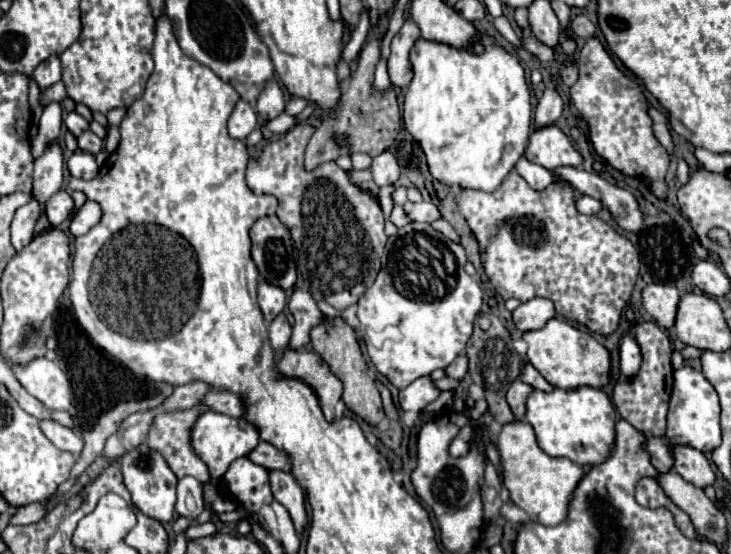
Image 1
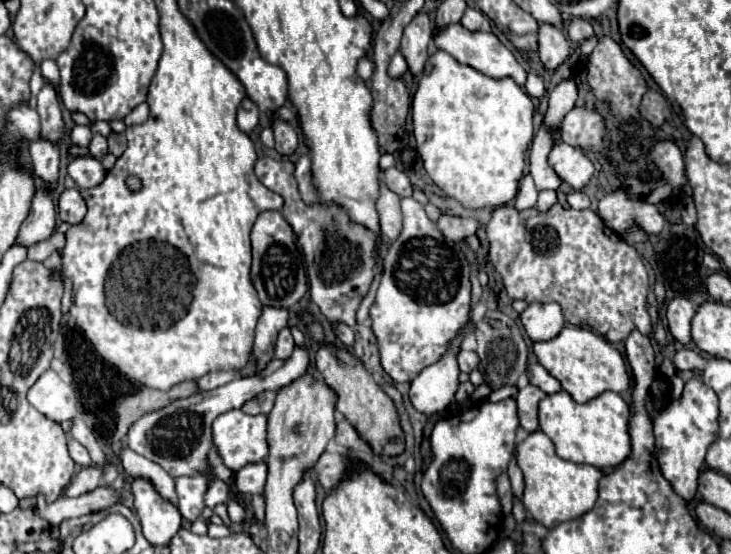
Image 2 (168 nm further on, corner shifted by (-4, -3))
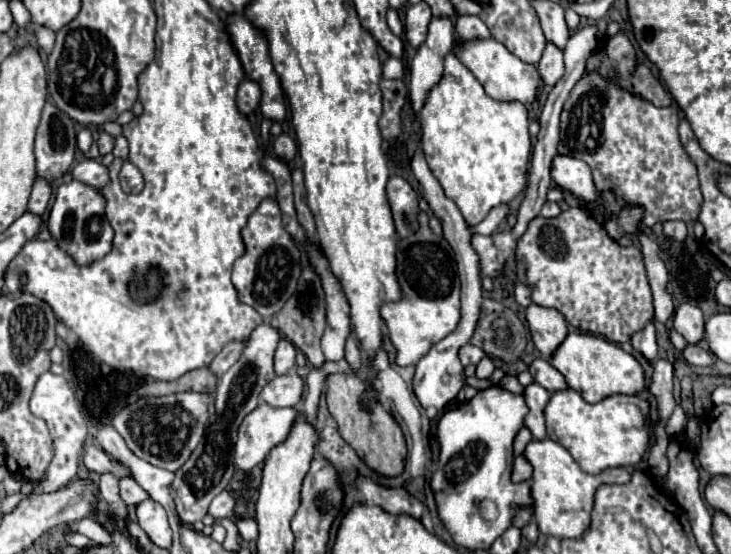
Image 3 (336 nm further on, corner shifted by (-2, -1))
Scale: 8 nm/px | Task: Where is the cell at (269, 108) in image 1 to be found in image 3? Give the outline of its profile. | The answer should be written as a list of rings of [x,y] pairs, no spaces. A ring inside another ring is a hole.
[[[279,135],[273,143],[273,149],[275,149],[275,155],[281,159],[281,161],[293,161],[295,153],[297,153],[297,145],[295,141],[289,137],[289,135]]]

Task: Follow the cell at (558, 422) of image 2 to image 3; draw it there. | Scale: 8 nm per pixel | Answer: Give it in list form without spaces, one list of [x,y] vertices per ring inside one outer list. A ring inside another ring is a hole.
[[[565,389],[565,391],[553,393],[551,401],[547,403],[547,409],[545,409],[547,437],[557,441],[559,445],[563,445],[585,473],[595,475],[609,467],[635,467],[643,459],[643,455],[647,453],[649,443],[651,443],[649,415],[651,415],[649,403],[637,395],[611,395],[599,403],[591,405],[577,391]]]

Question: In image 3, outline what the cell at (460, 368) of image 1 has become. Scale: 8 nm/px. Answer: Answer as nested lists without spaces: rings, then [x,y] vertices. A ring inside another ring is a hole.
[[[467,343],[467,345],[463,345],[463,347],[459,349],[459,359],[461,359],[461,363],[463,363],[463,365],[479,363],[483,357],[485,357],[483,349],[479,349],[479,347],[471,345],[471,343]]]

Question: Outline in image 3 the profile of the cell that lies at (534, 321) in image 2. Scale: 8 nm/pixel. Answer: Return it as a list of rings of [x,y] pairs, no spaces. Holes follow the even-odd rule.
[[[535,303],[527,307],[527,323],[535,347],[541,351],[543,359],[551,359],[557,347],[567,337],[567,321],[557,309],[543,309]]]

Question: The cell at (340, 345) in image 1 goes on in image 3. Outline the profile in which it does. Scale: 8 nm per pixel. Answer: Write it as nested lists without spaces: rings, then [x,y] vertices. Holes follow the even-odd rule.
[[[355,373],[351,375],[329,375],[327,377],[327,407],[331,417],[337,421],[337,429],[347,445],[355,449],[355,453],[363,459],[367,467],[371,467],[375,473],[383,477],[397,477],[405,469],[405,437],[401,433],[401,427],[395,425],[395,419],[391,413],[383,409],[381,403],[375,403],[373,409],[365,411],[359,407],[359,397],[369,385],[359,379]]]

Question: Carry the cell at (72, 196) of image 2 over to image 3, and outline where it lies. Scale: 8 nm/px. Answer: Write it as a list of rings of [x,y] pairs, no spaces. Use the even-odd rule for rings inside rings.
[[[73,179],[57,187],[55,203],[47,219],[47,229],[51,233],[51,239],[57,241],[59,249],[63,249],[77,265],[91,265],[111,251],[113,227],[105,217],[105,199],[99,189],[81,181]]]

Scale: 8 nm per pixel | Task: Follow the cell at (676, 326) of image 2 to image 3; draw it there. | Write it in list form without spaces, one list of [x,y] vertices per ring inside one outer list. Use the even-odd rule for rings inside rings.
[[[679,305],[673,315],[673,327],[687,343],[699,343],[705,337],[705,317],[695,305]]]

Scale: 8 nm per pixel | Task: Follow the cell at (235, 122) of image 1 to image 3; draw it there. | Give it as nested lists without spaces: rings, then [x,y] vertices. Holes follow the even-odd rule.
[[[243,79],[239,83],[239,89],[237,89],[237,107],[239,107],[239,111],[243,115],[249,115],[259,105],[259,99],[261,99],[259,83],[255,83],[251,79]]]

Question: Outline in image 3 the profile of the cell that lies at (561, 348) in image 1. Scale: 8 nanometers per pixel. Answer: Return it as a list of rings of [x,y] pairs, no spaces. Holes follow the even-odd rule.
[[[579,331],[569,333],[549,363],[563,373],[567,385],[581,393],[587,403],[599,403],[609,395],[639,395],[645,387],[645,371],[641,363],[631,353],[625,353],[619,345],[597,335]]]

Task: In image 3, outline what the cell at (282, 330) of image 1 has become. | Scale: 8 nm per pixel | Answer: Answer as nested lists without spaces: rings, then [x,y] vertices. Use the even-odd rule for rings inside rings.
[[[285,337],[279,341],[275,351],[275,373],[285,375],[295,367],[295,347]]]

